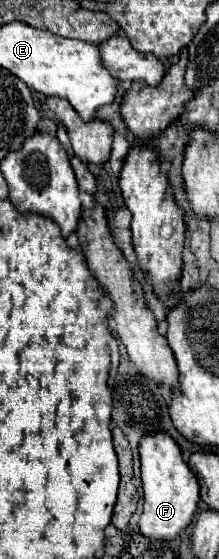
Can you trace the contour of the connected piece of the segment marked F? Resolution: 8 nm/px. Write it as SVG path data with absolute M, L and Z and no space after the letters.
M167 433L143 435L139 441L139 459L141 459L141 481L143 481L143 513L139 519L141 533L151 539L173 539L177 537L193 519L199 503L199 481L189 465L183 461L181 449L175 439Z

